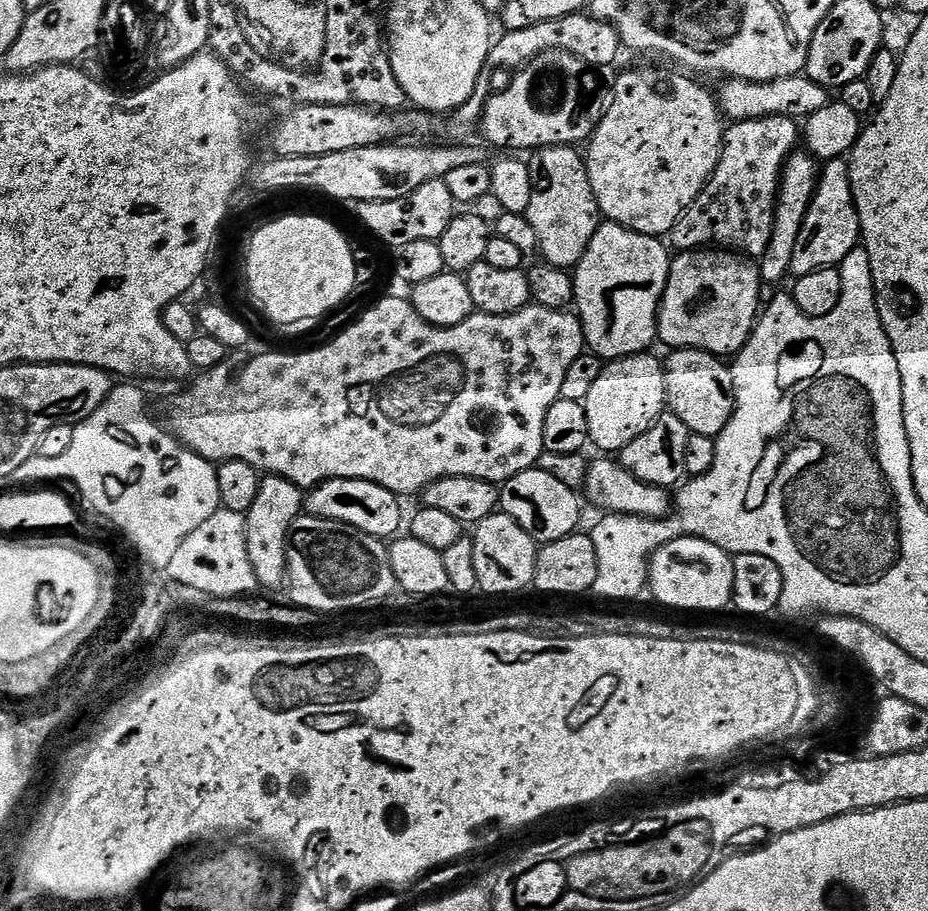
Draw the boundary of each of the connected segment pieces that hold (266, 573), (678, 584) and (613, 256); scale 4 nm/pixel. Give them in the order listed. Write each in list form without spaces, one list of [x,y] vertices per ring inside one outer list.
[[[265,475],[261,479],[258,496],[246,513],[250,564],[254,566],[256,582],[261,589],[285,587],[288,578],[288,535],[305,504],[305,493],[294,482],[282,476]]]
[[[680,536],[676,540],[666,542],[654,555],[648,566],[648,588],[652,596],[660,604],[668,608],[685,608],[688,612],[716,612],[719,608],[732,604],[734,590],[733,557],[714,542],[706,542],[697,536]]]
[[[604,222],[590,238],[586,254],[576,263],[572,276],[574,308],[584,328],[585,345],[601,360],[611,362],[636,356],[657,343],[656,319],[672,265],[664,244],[663,239]]]

